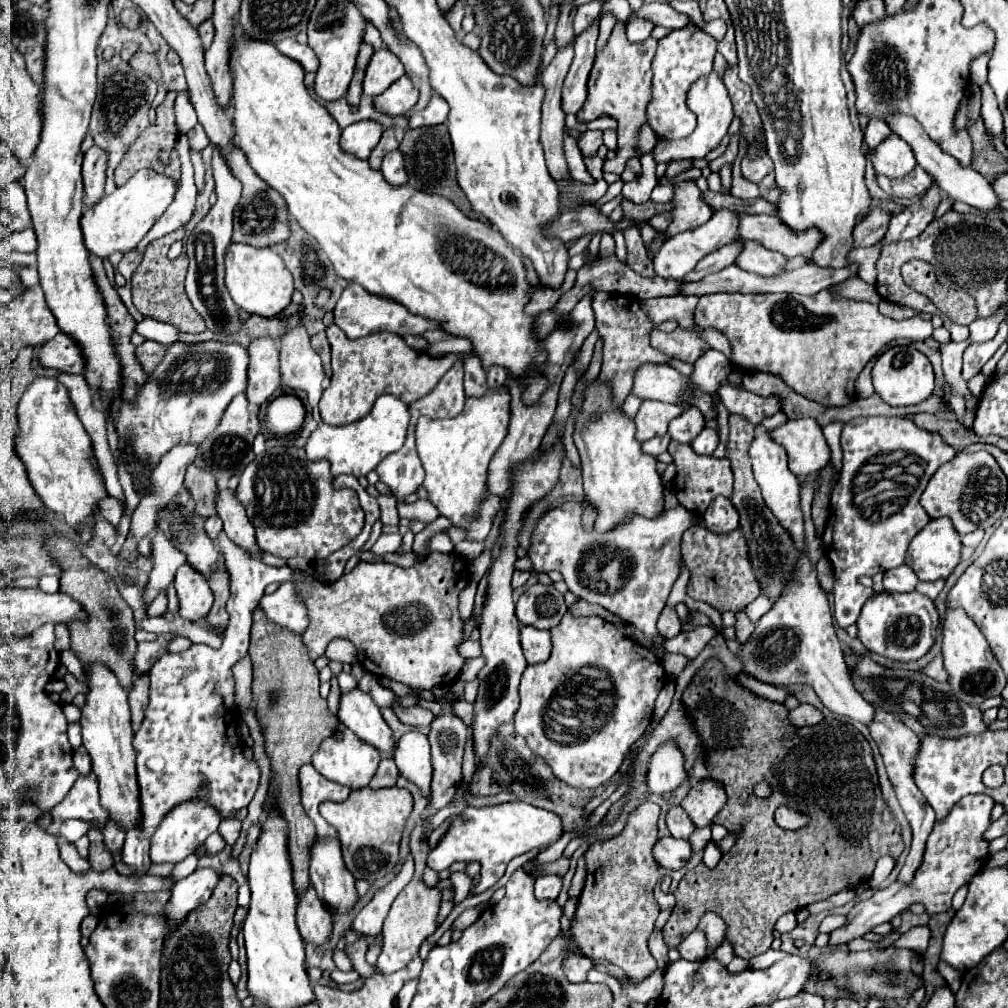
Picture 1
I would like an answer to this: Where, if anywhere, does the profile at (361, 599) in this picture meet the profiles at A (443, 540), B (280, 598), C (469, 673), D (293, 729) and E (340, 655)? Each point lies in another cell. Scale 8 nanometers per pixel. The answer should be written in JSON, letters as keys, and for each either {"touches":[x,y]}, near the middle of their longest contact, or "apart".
{"A":{"touches":[441,551]},"B":{"touches":[305,606]},"C":{"touches":[462,668]},"D":{"touches":[306,647]},"E":{"touches":[344,639]}}

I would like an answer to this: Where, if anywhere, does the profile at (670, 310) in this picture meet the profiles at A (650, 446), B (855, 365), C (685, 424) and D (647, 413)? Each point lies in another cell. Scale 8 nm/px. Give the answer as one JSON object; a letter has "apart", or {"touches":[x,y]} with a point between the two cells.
{"A":"apart","B":{"touches":[694,312]},"C":"apart","D":"apart"}

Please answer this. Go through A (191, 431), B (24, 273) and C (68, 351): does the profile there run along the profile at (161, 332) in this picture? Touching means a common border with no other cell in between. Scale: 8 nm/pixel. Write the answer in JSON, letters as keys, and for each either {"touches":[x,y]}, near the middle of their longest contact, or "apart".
{"A":{"touches":[172,342]},"B":"apart","C":"apart"}

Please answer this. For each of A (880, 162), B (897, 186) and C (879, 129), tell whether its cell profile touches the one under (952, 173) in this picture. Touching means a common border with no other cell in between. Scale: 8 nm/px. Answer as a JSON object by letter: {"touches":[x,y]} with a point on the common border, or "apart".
{"A":{"touches":[907,144]},"B":{"touches":[924,170]},"C":{"touches":[888,126]}}

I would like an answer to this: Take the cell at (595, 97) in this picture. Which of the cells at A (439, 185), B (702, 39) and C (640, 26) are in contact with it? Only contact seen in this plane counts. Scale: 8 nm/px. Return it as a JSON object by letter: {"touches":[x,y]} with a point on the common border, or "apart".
{"A":"apart","B":{"touches":[651,82]},"C":{"touches":[630,40]}}

